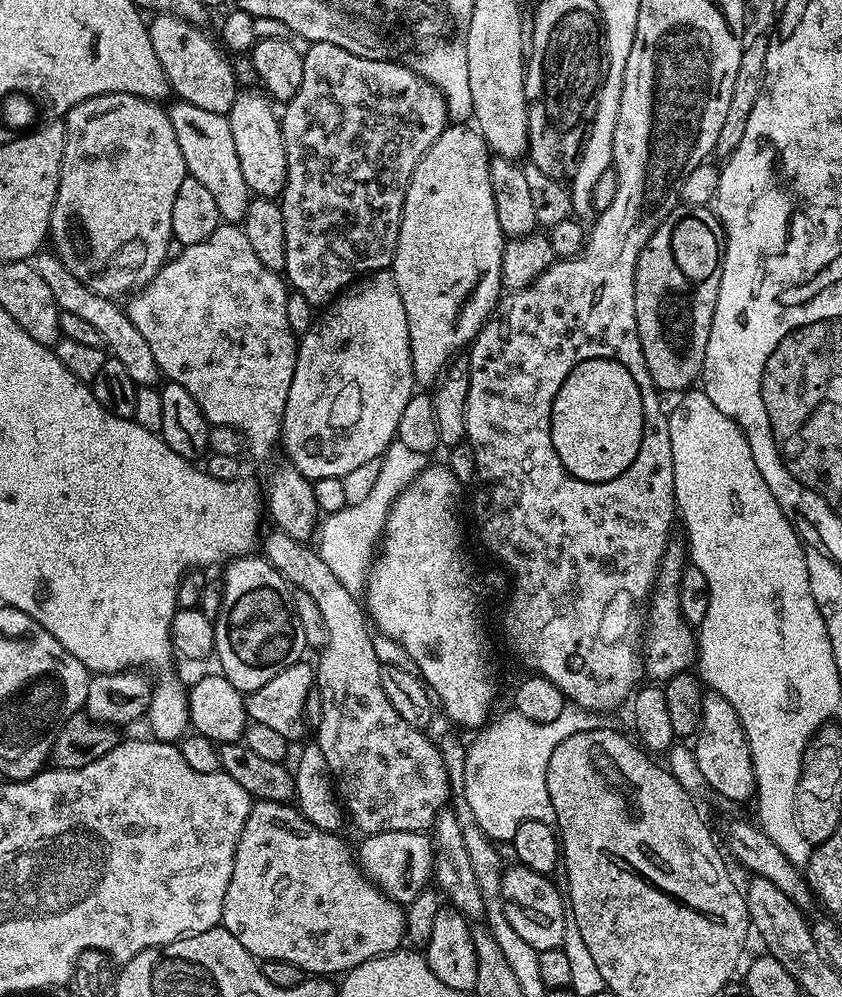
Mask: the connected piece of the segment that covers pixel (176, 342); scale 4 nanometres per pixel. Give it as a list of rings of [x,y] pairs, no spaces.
[[[221,222],[214,230],[214,234],[210,234],[210,238],[197,244],[181,247],[179,251],[180,256],[173,255],[162,265],[152,281],[146,287],[139,289],[127,301],[129,304],[126,304],[126,311],[130,322],[134,322],[134,326],[138,326],[138,331],[141,332],[142,338],[146,338],[146,343],[149,344],[150,351],[154,354],[154,362],[158,362],[161,373],[165,377],[168,376],[167,379],[171,383],[186,386],[186,390],[190,390],[190,398],[194,398],[194,402],[198,402],[209,425],[235,428],[241,441],[246,445],[246,452],[249,452],[256,460],[268,460],[272,456],[272,444],[274,446],[280,444],[280,427],[284,424],[286,398],[290,398],[290,382],[294,382],[298,337],[290,330],[290,322],[286,322],[286,302],[290,295],[289,289],[286,287],[281,273],[262,266],[258,254],[254,254],[254,246],[250,246],[250,238],[246,238],[240,224]]]

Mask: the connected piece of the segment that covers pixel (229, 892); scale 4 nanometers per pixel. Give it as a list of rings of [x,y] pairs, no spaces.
[[[256,800],[253,803],[250,814],[246,818],[246,826],[242,826],[242,834],[238,838],[238,846],[234,854],[234,874],[230,874],[230,886],[226,886],[226,898],[222,902],[222,926],[226,930],[230,930],[230,934],[234,934],[234,938],[238,938],[238,942],[242,942],[242,946],[246,946],[246,950],[255,956],[257,961],[281,960],[282,962],[290,962],[301,968],[305,974],[311,974],[316,978],[332,978],[335,977],[335,972],[347,973],[370,958],[397,951],[405,943],[404,908],[395,900],[384,895],[361,872],[353,849],[352,852],[348,849],[348,844],[342,837],[343,835],[327,832],[312,825],[300,812],[300,809],[291,803],[279,804],[273,800]]]

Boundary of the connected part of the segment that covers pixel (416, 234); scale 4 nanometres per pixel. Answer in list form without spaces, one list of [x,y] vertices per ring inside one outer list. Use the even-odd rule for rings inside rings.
[[[449,123],[448,127],[442,130],[442,134],[438,134],[434,146],[430,146],[430,150],[426,150],[426,154],[420,159],[418,166],[414,166],[414,174],[410,178],[410,186],[406,190],[406,198],[402,206],[402,222],[398,230],[398,246],[392,259],[390,271],[394,282],[398,286],[398,294],[402,294],[402,306],[406,306],[406,326],[410,330],[412,369],[414,370],[416,383],[420,386],[424,386],[424,384],[432,386],[439,381],[448,363],[461,355],[471,345],[472,339],[482,330],[482,326],[489,316],[495,313],[502,299],[502,289],[504,288],[502,282],[502,254],[504,253],[506,237],[502,226],[498,226],[498,210],[494,206],[494,190],[490,190],[489,159],[488,143],[485,142],[484,135],[467,123]]]

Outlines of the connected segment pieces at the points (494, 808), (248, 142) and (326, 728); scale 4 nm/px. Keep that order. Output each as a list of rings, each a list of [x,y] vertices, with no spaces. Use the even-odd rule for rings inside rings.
[[[570,702],[554,722],[533,722],[515,710],[508,710],[491,724],[466,749],[464,788],[475,824],[492,841],[502,840],[506,844],[525,821],[555,825],[557,812],[546,788],[550,756],[566,738],[603,727],[604,718],[599,712],[586,711]]]
[[[244,90],[239,93],[227,117],[230,134],[234,134],[234,150],[238,150],[238,167],[242,169],[242,178],[246,178],[249,193],[276,198],[286,186],[288,163],[280,116],[272,107],[273,101],[263,91]]]
[[[270,532],[262,540],[264,559],[269,560],[284,575],[292,588],[306,590],[306,594],[314,598],[318,610],[322,610],[322,619],[326,621],[328,641],[319,653],[320,661],[315,661],[314,664],[314,692],[317,697],[320,695],[320,725],[316,728],[314,742],[322,748],[323,757],[332,771],[336,791],[347,815],[351,822],[353,820],[361,828],[361,833],[369,836],[390,830],[428,832],[433,827],[436,816],[446,808],[450,800],[442,754],[432,736],[410,726],[410,722],[406,722],[406,718],[402,718],[402,714],[398,714],[398,710],[390,706],[390,698],[386,698],[386,693],[382,691],[382,665],[378,654],[374,654],[370,622],[357,595],[346,590],[342,582],[338,582],[330,566],[322,562],[315,547],[309,546],[303,540],[290,538],[290,534],[285,532]]]

